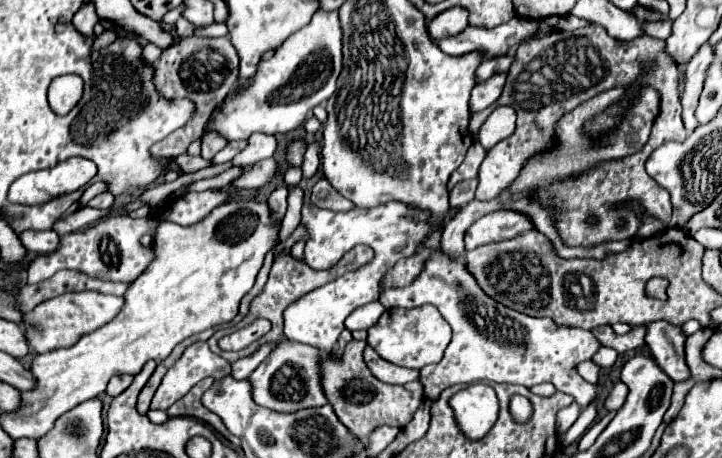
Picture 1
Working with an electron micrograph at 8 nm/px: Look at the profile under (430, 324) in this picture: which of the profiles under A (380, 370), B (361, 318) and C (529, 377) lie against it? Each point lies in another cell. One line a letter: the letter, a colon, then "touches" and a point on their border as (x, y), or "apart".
A: touches (390, 361)
B: touches (377, 320)
C: touches (441, 317)

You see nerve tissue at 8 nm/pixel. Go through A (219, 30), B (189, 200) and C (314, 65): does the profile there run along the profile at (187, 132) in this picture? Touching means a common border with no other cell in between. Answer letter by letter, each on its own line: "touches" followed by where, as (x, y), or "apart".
A: touches (211, 36)
B: apart
C: touches (226, 97)

